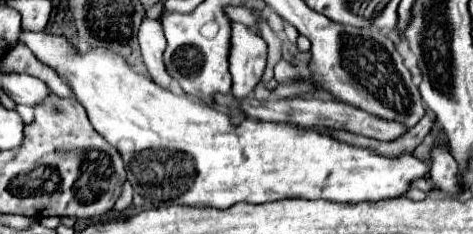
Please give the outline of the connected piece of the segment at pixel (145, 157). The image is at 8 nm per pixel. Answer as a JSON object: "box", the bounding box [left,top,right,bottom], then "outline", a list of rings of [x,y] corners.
{"box":[21,32,431,208],"outline":[[[21,32],[21,42],[25,42],[39,62],[57,70],[61,78],[67,80],[77,100],[85,106],[93,128],[121,154],[127,170],[127,180],[133,190],[141,194],[153,206],[167,204],[187,204],[187,206],[213,206],[229,208],[237,202],[273,202],[283,198],[305,198],[305,200],[331,200],[331,202],[379,202],[387,198],[405,196],[409,182],[413,178],[425,176],[431,162],[417,160],[413,154],[399,158],[385,158],[367,148],[357,148],[343,144],[331,136],[323,136],[311,130],[245,120],[241,126],[233,126],[229,114],[199,102],[193,102],[187,94],[173,94],[161,88],[145,76],[119,54],[93,48],[87,54],[79,54],[71,40],[47,32]]]}

